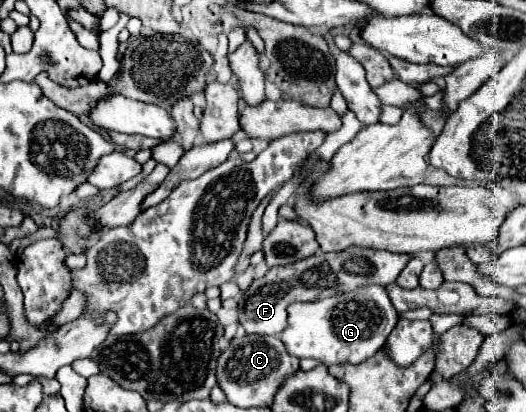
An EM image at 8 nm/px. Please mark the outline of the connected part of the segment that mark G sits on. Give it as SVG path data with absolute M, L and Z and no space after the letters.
M369 286L369 288L357 288L357 292L345 292L341 296L329 296L325 300L315 302L297 302L289 306L289 318L287 328L281 332L281 342L285 344L287 352L295 358L317 358L331 364L359 364L367 358L371 358L389 338L389 332L395 328L399 316L389 300L389 290L381 286Z

